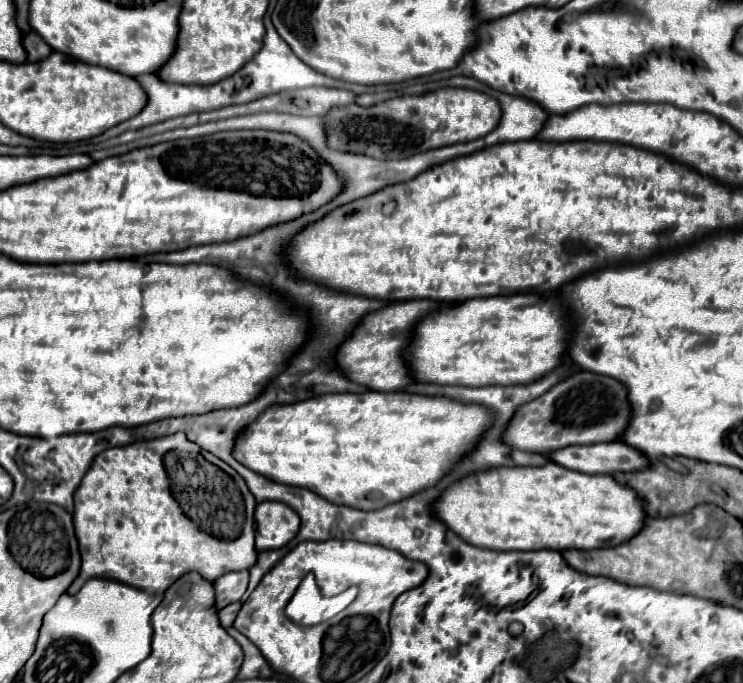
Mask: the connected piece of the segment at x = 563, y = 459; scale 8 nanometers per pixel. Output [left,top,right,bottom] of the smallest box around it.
[548,441,648,475]

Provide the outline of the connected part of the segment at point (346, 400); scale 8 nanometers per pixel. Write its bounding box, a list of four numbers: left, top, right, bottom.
[232,391,490,511]

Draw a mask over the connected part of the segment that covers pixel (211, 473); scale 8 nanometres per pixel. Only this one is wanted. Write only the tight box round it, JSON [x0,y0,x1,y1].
[68,433,256,595]

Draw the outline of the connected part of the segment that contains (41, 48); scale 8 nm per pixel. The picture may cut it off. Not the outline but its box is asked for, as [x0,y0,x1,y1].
[22,33,52,61]

